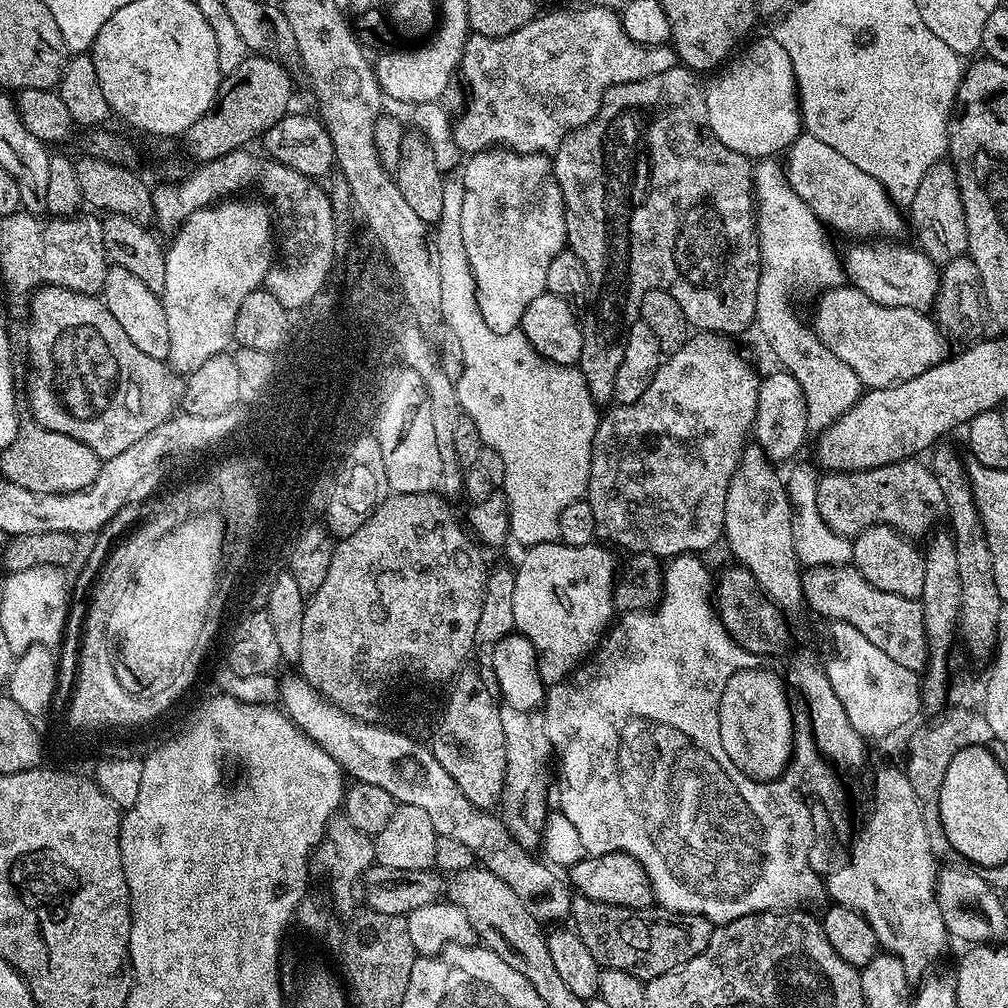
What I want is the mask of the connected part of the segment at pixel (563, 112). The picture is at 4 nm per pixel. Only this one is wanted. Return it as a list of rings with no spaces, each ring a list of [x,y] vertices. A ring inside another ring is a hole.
[[[560,8],[557,12],[548,12],[537,15],[526,26],[514,30],[514,34],[505,36],[477,36],[469,35],[466,46],[464,47],[464,57],[460,60],[459,71],[464,72],[464,80],[468,83],[468,105],[464,108],[464,113],[460,117],[455,117],[453,136],[456,139],[456,145],[464,154],[474,152],[484,152],[488,148],[503,146],[514,152],[538,152],[541,154],[555,153],[564,137],[569,136],[571,132],[577,132],[582,126],[586,126],[598,114],[600,103],[604,97],[604,91],[607,88],[614,87],[615,84],[625,84],[626,82],[636,82],[642,78],[650,78],[654,74],[662,74],[662,70],[670,70],[677,67],[678,57],[676,49],[668,44],[658,44],[656,46],[646,46],[634,42],[630,34],[620,21],[620,12],[614,10],[611,12],[608,8]]]

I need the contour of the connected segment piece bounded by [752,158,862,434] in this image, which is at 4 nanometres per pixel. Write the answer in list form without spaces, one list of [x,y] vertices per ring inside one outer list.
[[[764,158],[755,165],[752,174],[754,189],[754,215],[756,233],[760,239],[760,281],[758,282],[758,302],[756,303],[755,327],[760,327],[768,348],[780,359],[779,367],[790,373],[801,384],[805,392],[808,426],[813,433],[820,434],[832,423],[860,401],[862,385],[858,374],[846,366],[825,346],[815,331],[807,323],[796,317],[794,309],[788,301],[799,297],[798,290],[784,290],[780,286],[780,278],[772,278],[774,274],[784,274],[784,256],[808,256],[810,266],[824,270],[826,282],[845,283],[844,265],[841,253],[836,253],[832,240],[828,237],[829,229],[819,216],[810,210],[810,206],[794,194],[788,181],[788,174],[779,159]]]

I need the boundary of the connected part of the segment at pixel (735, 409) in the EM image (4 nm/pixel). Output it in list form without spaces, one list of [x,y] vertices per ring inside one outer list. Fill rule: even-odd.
[[[703,330],[697,332],[697,336],[695,333],[679,350],[671,353],[661,363],[659,370],[654,374],[654,382],[650,382],[650,386],[646,386],[646,394],[642,394],[642,398],[638,398],[638,402],[616,404],[613,412],[603,413],[594,434],[586,499],[590,510],[594,510],[596,536],[605,545],[617,544],[618,547],[625,548],[625,553],[628,554],[645,552],[657,558],[704,554],[707,548],[714,547],[718,542],[721,543],[724,535],[726,490],[730,490],[730,482],[736,475],[736,467],[740,464],[740,455],[749,443],[750,433],[753,431],[761,377],[756,376],[755,370],[744,361],[743,354],[728,341],[731,339],[727,335]]]

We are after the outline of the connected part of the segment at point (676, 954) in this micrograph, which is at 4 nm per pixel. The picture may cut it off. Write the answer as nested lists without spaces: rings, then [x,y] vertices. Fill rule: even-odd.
[[[579,894],[572,898],[570,924],[578,938],[582,938],[586,950],[594,954],[601,968],[626,970],[626,974],[634,974],[645,982],[702,954],[714,931],[712,921],[705,916],[677,914],[652,908],[623,908],[594,902]]]

